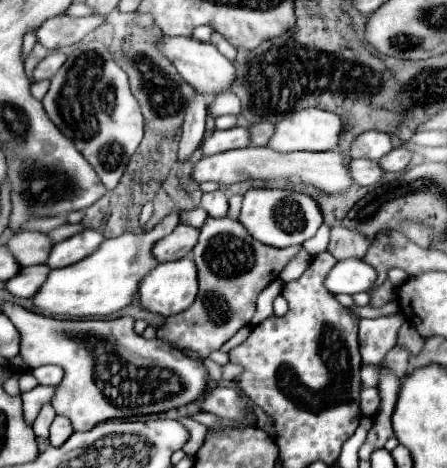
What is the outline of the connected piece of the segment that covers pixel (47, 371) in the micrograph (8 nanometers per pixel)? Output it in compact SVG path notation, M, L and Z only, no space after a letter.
M43 365L43 367L37 367L31 371L35 375L35 379L41 383L41 385L59 385L61 379L63 379L63 369L57 367L57 365Z

